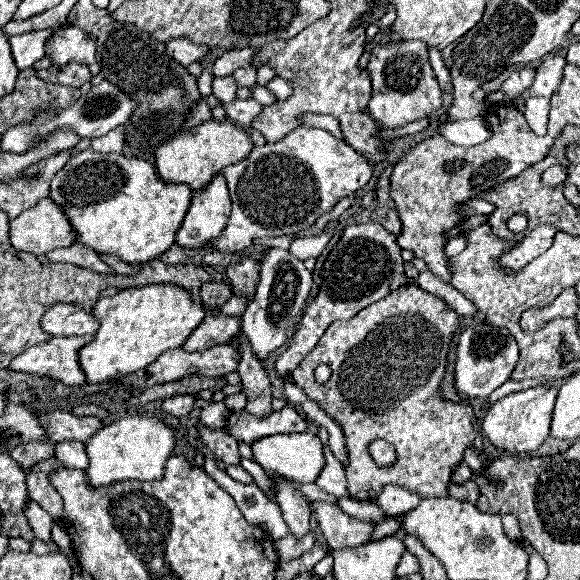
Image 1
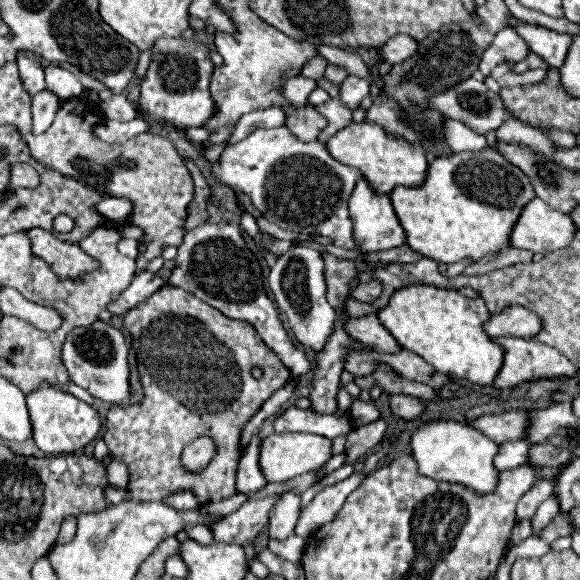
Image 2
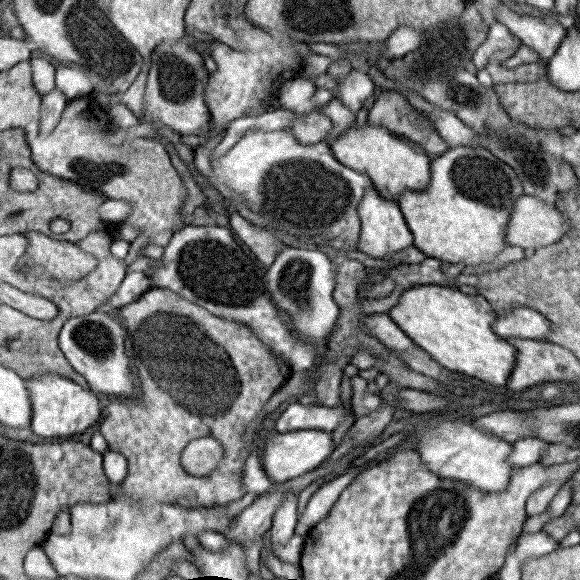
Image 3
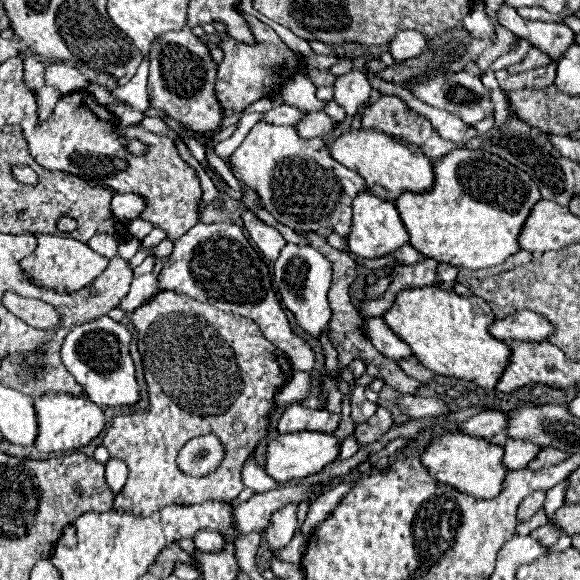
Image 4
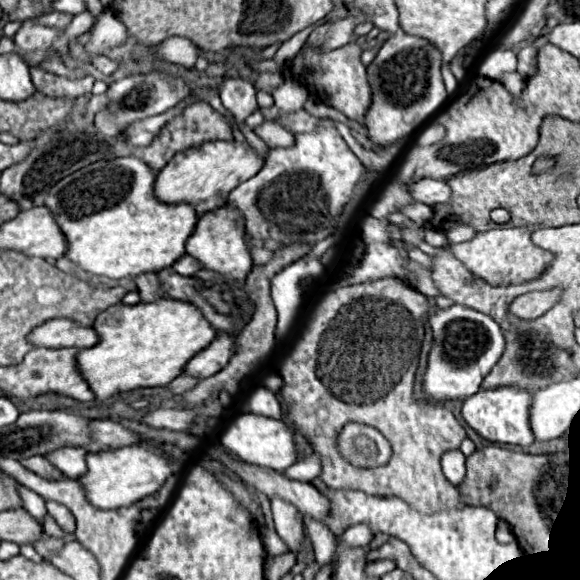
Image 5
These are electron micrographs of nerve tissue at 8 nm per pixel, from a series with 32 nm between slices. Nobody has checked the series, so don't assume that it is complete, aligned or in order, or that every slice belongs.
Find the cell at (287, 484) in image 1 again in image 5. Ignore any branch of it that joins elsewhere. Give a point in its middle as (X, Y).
(288, 525)

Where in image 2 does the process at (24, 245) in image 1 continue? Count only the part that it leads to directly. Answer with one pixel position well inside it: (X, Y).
(542, 230)

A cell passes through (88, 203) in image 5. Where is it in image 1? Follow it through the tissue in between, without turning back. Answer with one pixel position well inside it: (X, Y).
(117, 206)

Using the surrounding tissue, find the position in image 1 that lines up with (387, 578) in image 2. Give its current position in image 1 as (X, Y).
(192, 578)

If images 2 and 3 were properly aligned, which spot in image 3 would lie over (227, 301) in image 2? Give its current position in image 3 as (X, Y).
(217, 303)

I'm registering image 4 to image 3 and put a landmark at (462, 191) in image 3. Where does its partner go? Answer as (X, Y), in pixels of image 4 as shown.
(468, 193)

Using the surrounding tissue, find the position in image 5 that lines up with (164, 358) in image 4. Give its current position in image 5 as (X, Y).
(398, 345)

